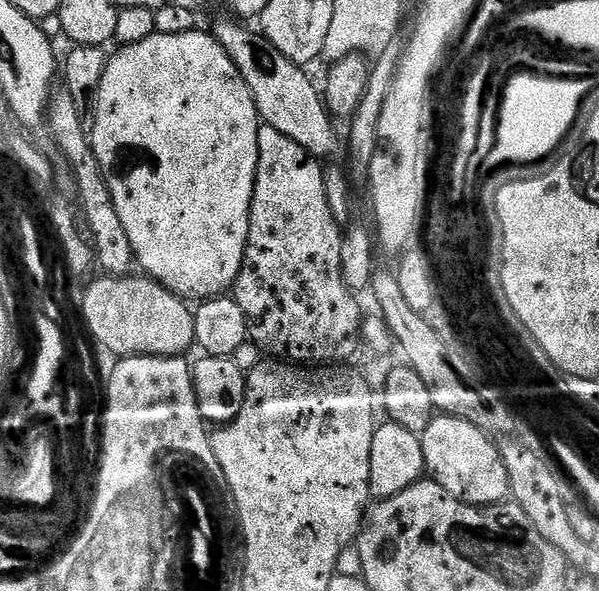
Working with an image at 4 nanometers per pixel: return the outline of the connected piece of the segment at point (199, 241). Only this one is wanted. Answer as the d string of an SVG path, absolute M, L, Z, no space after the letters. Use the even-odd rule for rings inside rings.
M196 28L189 32L176 34L155 33L149 40L141 40L137 44L119 46L116 54L107 62L103 75L98 75L97 85L93 90L93 125L91 127L91 147L97 156L97 164L105 176L105 184L109 184L109 196L113 200L113 208L117 208L117 217L125 227L125 236L129 236L129 244L133 244L133 252L138 269L165 289L178 294L184 300L206 300L223 296L234 287L239 270L243 267L245 248L249 240L249 224L251 223L251 197L255 191L255 176L259 173L259 126L261 119L255 106L253 96L245 84L245 80L237 72L237 64L229 60L229 52L221 48L214 33L202 34ZM227 154L227 194L219 194L219 185L223 182L223 157Z

